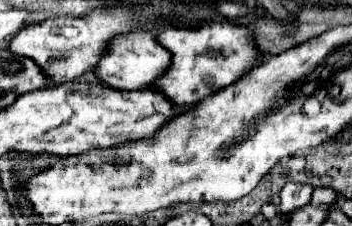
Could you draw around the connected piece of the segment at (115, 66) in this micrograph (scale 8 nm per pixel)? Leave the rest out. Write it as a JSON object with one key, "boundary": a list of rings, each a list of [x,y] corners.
{"boundary":[[[133,29],[129,33],[115,35],[107,43],[103,59],[99,59],[99,63],[95,65],[93,73],[97,75],[97,79],[101,83],[105,83],[109,87],[115,87],[115,89],[125,89],[125,91],[143,89],[143,87],[147,89],[147,87],[151,87],[155,77],[163,75],[163,71],[167,69],[169,61],[171,61],[169,51],[159,47],[159,43],[155,43],[151,31],[137,31],[137,29]]]}

